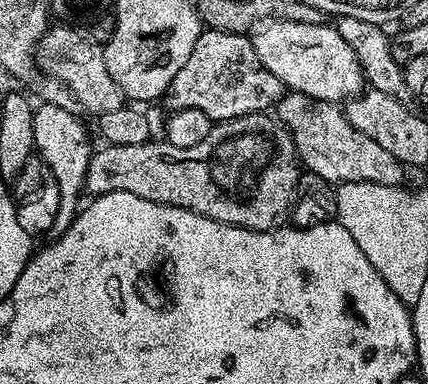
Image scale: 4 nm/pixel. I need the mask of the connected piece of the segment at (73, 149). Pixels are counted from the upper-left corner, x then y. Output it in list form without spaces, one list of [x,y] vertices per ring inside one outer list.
[[[42,103],[32,111],[32,147],[45,166],[52,171],[60,189],[60,207],[56,215],[53,230],[61,233],[68,229],[75,215],[80,210],[78,198],[83,198],[88,161],[92,154],[90,135],[86,127],[77,119],[77,114],[68,109],[60,109],[60,105]]]

